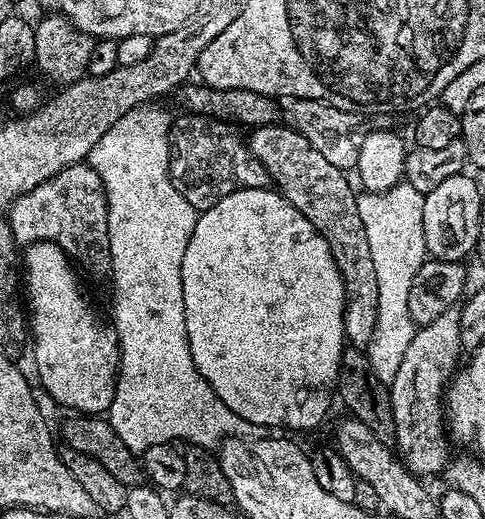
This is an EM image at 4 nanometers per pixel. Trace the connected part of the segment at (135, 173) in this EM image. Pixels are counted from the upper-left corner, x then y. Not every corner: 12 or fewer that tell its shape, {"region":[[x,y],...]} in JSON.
{"region":[[142,106],[90,150],[121,347],[110,426],[138,454],[266,425],[205,381],[181,263],[198,209]]}

